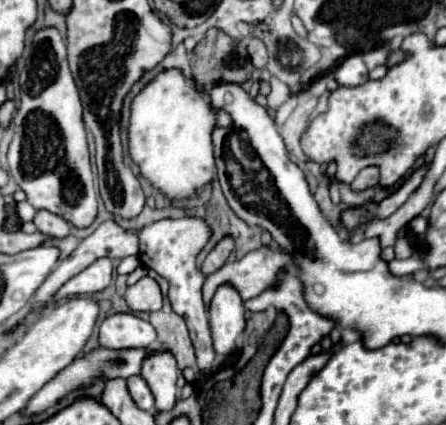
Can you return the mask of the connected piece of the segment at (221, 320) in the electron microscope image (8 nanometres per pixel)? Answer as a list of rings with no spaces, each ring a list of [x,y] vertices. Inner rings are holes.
[[[230,283],[218,285],[208,311],[216,353],[230,355],[234,351],[236,339],[246,327],[244,313],[246,309],[238,289],[234,289]]]

